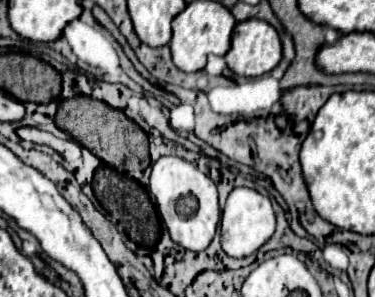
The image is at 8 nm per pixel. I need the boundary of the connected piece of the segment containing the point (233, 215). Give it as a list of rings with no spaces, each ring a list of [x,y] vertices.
[[[233,188],[221,214],[221,248],[233,258],[257,252],[275,232],[275,212],[271,200],[253,188]]]

